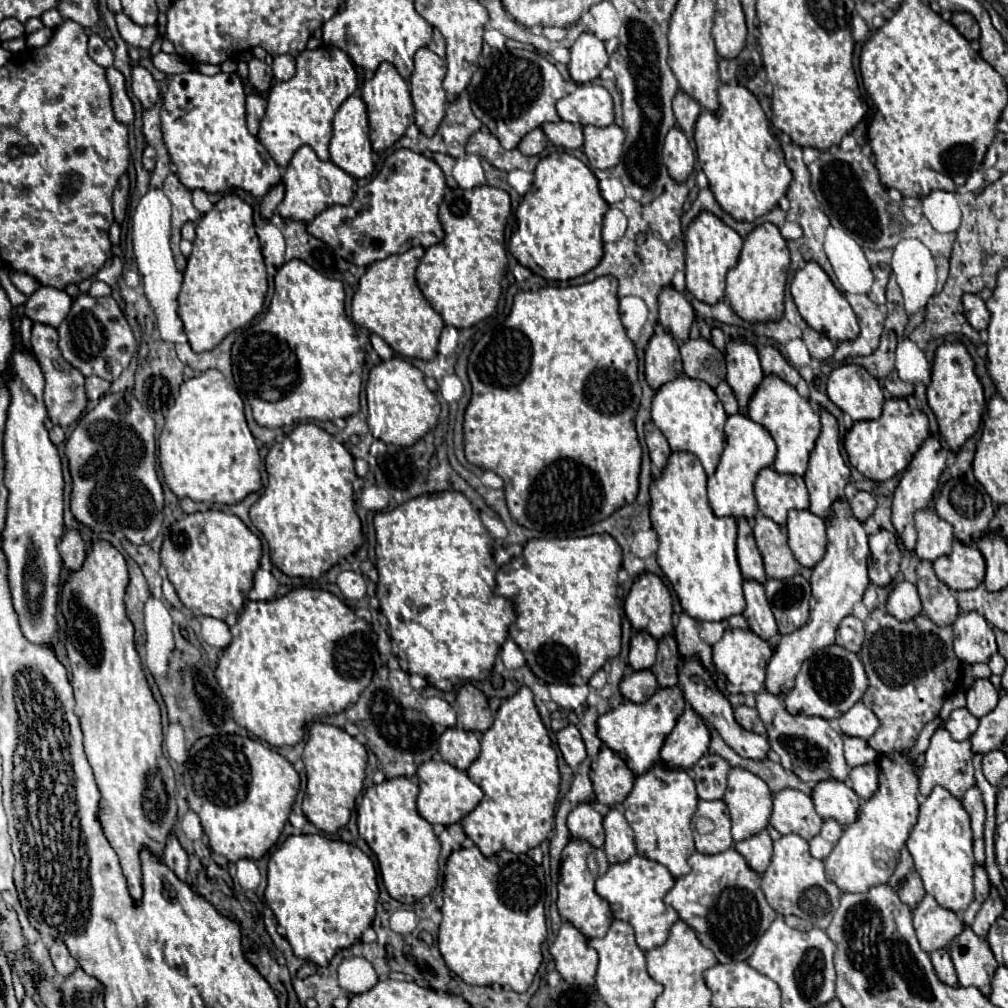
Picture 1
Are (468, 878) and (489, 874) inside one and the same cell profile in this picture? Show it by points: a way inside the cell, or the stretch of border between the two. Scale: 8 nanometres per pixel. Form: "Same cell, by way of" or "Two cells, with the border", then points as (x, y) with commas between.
Same cell, by way of (479, 873)

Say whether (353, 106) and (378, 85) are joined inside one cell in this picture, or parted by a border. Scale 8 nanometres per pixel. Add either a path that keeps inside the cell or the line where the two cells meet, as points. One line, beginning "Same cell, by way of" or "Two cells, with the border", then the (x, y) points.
Two cells, with the border (359, 92), (362, 101), (366, 104), (369, 138), (372, 149), (377, 156)

